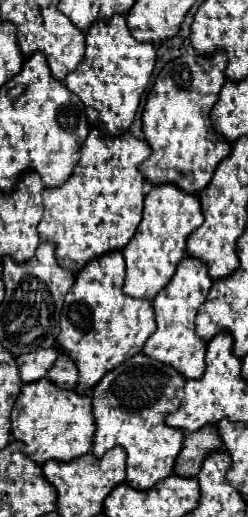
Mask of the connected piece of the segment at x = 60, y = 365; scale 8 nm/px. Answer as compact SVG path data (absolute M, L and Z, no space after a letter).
M59 355L53 367L47 373L47 379L61 389L75 389L77 387L77 367L67 355Z

